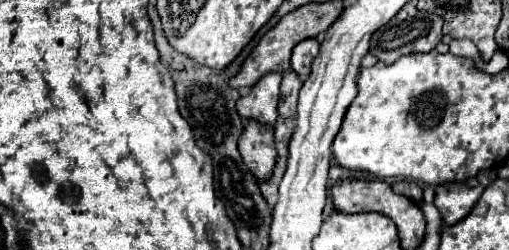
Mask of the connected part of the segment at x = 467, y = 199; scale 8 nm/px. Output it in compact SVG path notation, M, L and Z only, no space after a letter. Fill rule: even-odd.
M446 183L446 185L438 185L434 191L436 191L434 205L442 213L444 227L450 227L450 225L462 221L462 217L466 217L470 213L474 203L482 195L484 187L478 185L478 187L472 189L464 183L458 183L458 185Z

